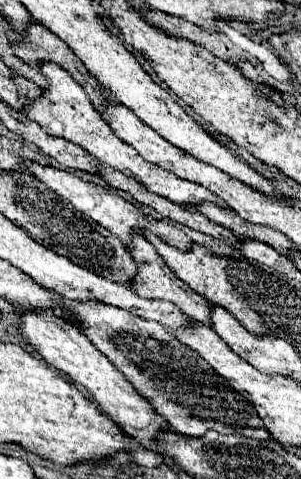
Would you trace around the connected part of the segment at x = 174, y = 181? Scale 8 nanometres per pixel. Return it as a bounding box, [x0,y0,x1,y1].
[20,62,228,208]

